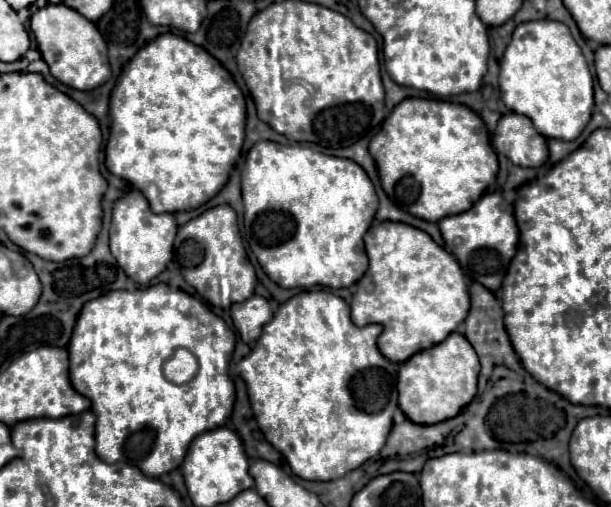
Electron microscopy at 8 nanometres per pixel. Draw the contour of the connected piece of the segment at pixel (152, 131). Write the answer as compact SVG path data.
M163 33L163 35L159 35L157 39L153 39L151 43L147 43L145 47L141 47L135 53L135 57L123 67L123 73L121 73L119 81L117 81L117 85L111 91L109 107L111 132L109 143L105 147L107 169L113 175L117 175L117 177L125 179L127 183L131 183L135 189L139 189L149 199L149 205L157 213L189 211L189 209L197 209L199 205L207 203L227 183L229 173L231 173L231 169L234 168L237 159L241 155L243 139L245 139L245 97L243 97L239 85L235 83L233 75L211 53L207 53L203 47L199 47L199 45L195 45L195 43L179 37L179 35Z

